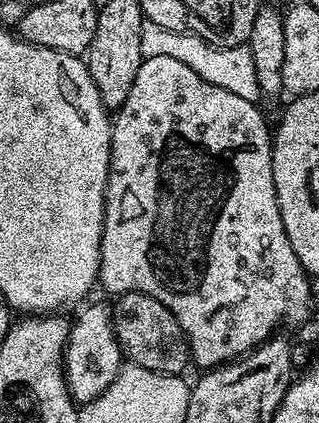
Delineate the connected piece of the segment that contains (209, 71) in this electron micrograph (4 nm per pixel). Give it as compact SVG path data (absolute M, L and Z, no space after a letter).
M150 21L145 22L141 38L143 39L142 58L167 55L167 59L179 59L179 63L191 67L191 71L195 71L199 79L207 79L207 83L215 83L215 87L223 87L223 91L232 91L233 94L240 95L248 101L257 101L262 96L263 90L257 82L255 63L251 59L248 44L215 47L208 45L199 35L167 31L167 27L159 27Z

